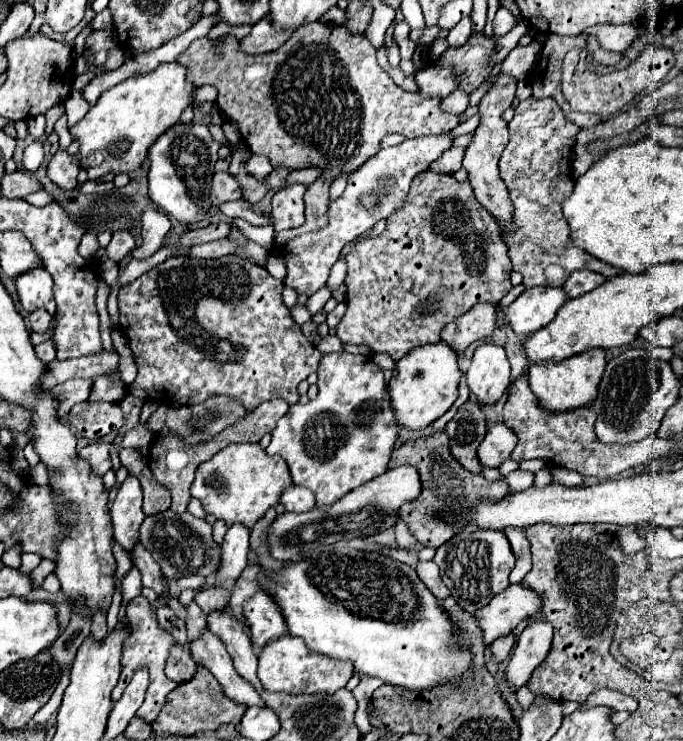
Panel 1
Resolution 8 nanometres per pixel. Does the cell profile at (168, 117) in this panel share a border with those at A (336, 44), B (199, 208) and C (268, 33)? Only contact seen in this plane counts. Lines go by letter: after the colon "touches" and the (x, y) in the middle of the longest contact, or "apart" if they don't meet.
A: touches (187, 70)
B: touches (159, 137)
C: apart

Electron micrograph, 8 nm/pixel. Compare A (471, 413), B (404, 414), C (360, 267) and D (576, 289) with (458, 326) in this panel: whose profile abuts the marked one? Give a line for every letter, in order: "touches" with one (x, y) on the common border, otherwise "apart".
A: apart
B: touches (451, 346)
C: touches (464, 314)
D: apart

